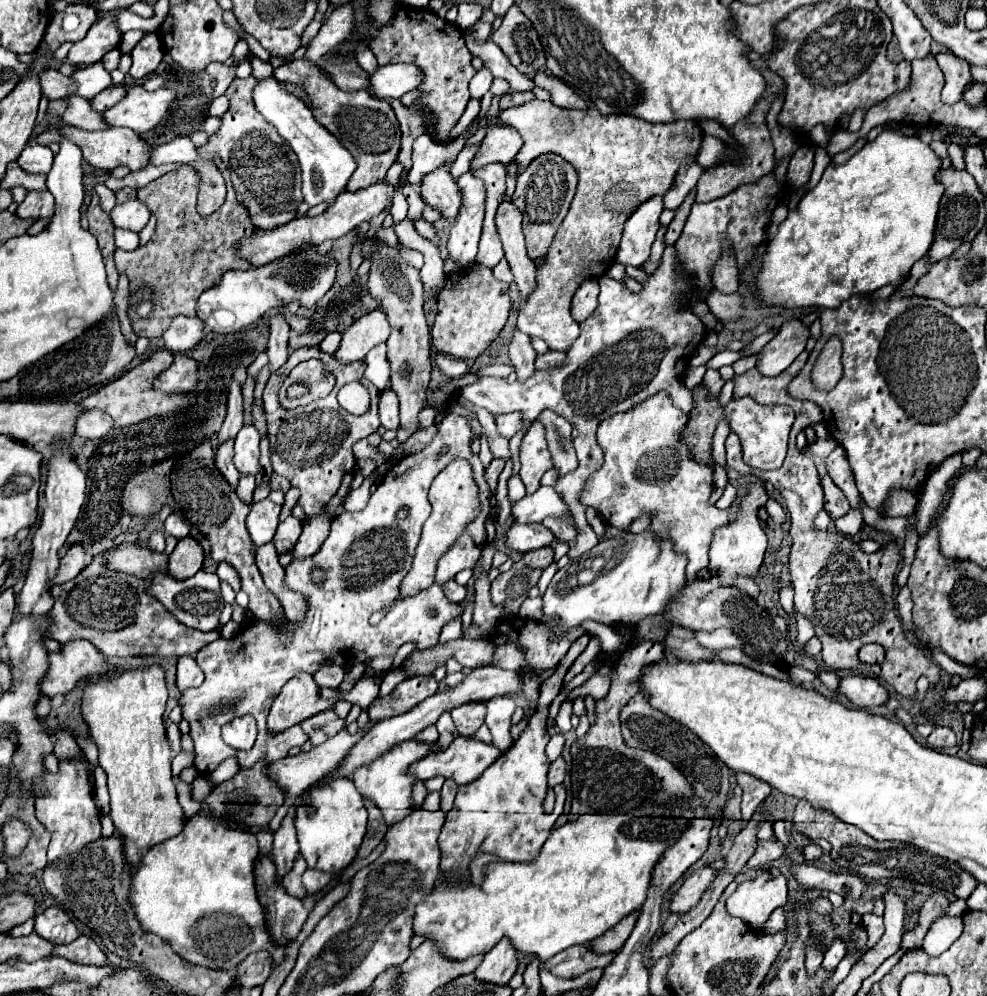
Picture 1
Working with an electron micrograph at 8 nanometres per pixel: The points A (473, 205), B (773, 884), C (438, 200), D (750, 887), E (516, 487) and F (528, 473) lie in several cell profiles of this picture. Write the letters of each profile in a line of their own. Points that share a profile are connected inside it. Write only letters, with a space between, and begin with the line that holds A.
A
B D
C
E
F

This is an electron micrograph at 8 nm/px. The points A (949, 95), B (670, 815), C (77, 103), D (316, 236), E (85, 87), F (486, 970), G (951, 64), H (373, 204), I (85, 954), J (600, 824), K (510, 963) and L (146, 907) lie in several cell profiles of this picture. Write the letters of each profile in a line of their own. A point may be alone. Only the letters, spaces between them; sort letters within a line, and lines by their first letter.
A G
B J
C
D H
E
F K
I
L

